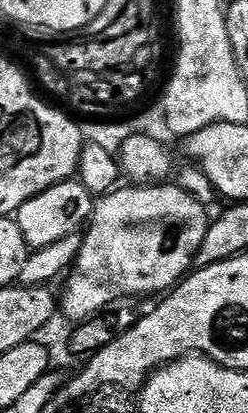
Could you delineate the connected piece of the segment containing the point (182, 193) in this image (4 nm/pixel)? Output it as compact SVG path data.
M172 184L128 187L132 189L116 187L95 202L80 242L80 254L63 282L64 297L62 293L58 301L62 313L70 320L84 321L87 317L102 312L107 305L124 301L127 297L148 297L151 293L167 294L193 268L202 247L202 239L206 239L210 216L208 217L203 203L194 194Z

